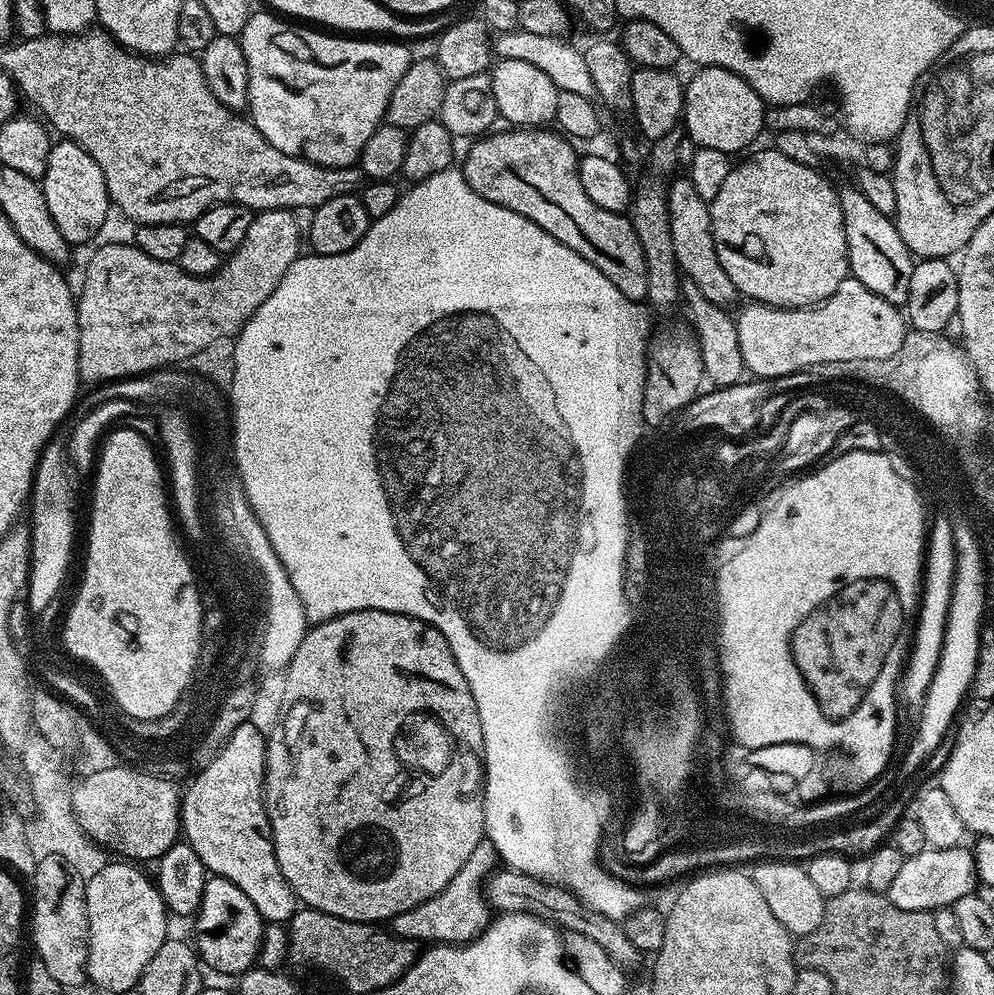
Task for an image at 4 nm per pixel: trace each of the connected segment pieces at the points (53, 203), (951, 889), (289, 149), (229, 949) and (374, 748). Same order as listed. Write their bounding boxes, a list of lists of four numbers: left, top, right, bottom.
[[42,138,110,245],[886,846,977,913],[238,11,413,168],[194,875,266,978],[264,608,486,924]]

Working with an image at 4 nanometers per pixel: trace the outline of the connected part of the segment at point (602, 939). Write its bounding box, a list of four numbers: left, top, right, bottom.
[486,866,642,970]

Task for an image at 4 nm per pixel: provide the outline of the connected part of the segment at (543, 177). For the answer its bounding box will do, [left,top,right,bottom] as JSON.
[462,127,646,301]

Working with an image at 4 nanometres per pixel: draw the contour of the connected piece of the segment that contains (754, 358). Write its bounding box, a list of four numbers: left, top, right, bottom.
[734,274,906,378]

